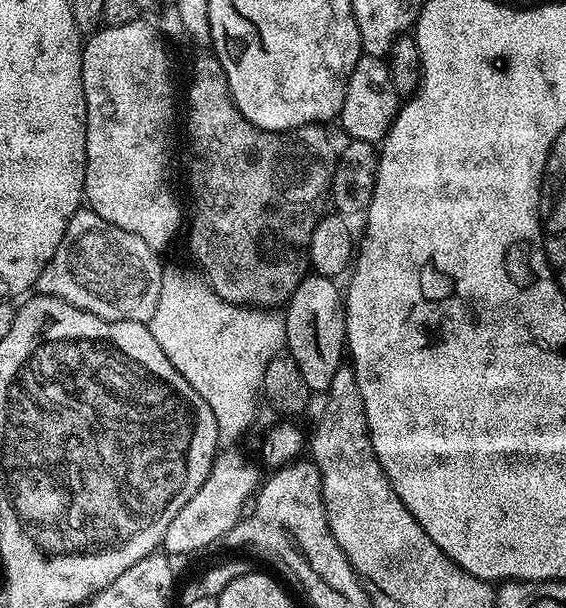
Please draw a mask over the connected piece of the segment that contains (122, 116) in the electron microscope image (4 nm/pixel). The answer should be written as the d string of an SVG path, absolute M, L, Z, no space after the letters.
M138 18L134 22L126 22L126 26L104 26L92 32L82 44L82 86L84 87L84 97L86 98L86 174L84 175L84 199L87 207L91 208L94 214L98 214L98 218L106 218L106 222L110 222L122 230L130 230L130 234L138 234L138 238L142 238L142 242L146 242L146 246L152 249L153 252L157 254L163 253L163 248L179 232L181 235L182 224L180 228L180 204L176 201L175 190L172 189L172 127L176 124L176 88L172 85L172 60L168 57L168 48L164 45L164 40L160 37L159 30L154 25L147 24L144 18Z

